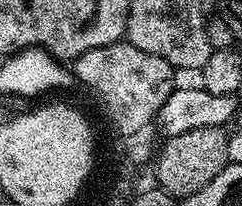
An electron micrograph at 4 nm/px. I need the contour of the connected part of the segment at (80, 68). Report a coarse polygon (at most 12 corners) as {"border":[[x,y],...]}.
{"border":[[126,40],[73,73],[123,136],[148,129],[177,89],[167,60]]}

